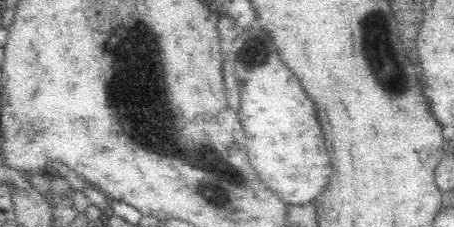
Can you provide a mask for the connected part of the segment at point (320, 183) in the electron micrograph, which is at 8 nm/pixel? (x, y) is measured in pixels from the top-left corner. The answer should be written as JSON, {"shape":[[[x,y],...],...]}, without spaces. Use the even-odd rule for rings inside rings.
{"shape":[[[256,25],[239,33],[233,43],[235,71],[241,81],[239,121],[243,123],[247,135],[247,155],[257,175],[261,175],[267,187],[277,193],[281,201],[303,205],[325,191],[329,177],[333,175],[333,167],[327,155],[315,107],[301,89],[295,75],[279,61],[269,39],[268,33]]]}

